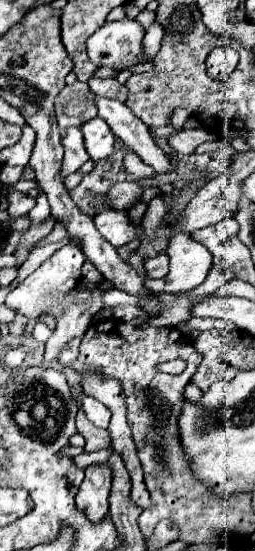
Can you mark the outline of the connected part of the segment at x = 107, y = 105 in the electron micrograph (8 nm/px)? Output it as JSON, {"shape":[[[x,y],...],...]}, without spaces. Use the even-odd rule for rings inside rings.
{"shape":[[[95,96],[95,106],[97,106],[97,116],[103,118],[113,130],[113,134],[125,146],[137,152],[145,164],[149,164],[155,172],[171,170],[165,152],[157,148],[157,144],[153,142],[149,128],[141,124],[141,120],[137,120],[137,116],[133,116],[133,112],[129,112],[129,108],[125,108],[123,102]]]}

